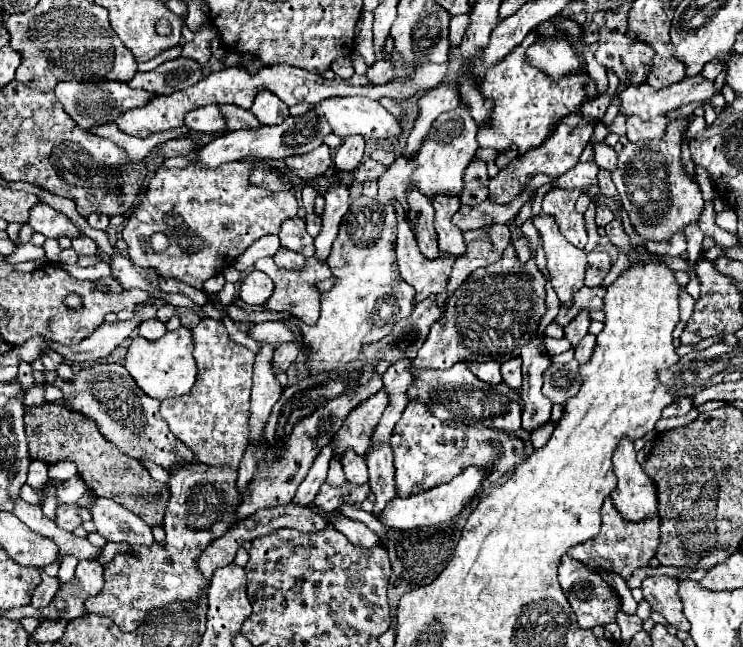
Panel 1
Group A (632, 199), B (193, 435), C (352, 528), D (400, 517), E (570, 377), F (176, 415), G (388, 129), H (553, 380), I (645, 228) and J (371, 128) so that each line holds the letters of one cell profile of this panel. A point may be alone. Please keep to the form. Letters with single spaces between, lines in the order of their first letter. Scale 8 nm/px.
A I
B F
C
D
E H
G J

